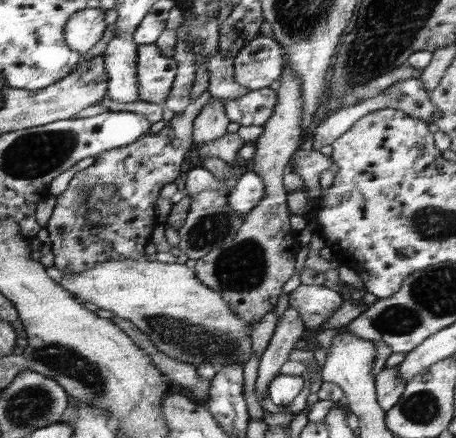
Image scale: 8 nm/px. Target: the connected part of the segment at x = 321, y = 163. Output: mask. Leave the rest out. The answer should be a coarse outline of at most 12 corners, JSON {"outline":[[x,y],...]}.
{"outline":[[308,148],[292,156],[290,167],[318,196],[319,178],[333,160]]}

